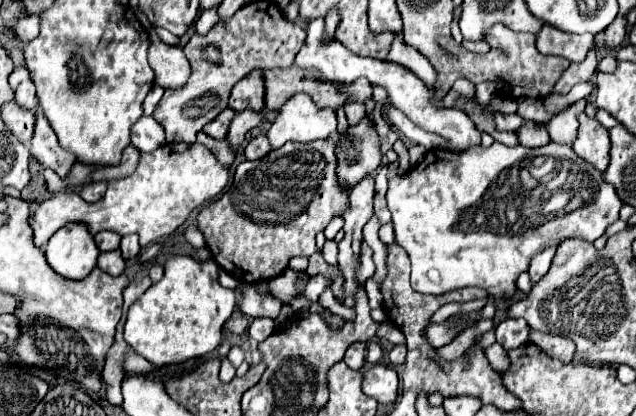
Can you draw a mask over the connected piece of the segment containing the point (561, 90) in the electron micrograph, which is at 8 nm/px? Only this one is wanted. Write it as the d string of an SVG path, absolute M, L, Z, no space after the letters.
M591 52L585 62L579 62L579 64L571 64L567 68L567 72L559 78L559 82L555 84L553 92L557 94L567 94L577 82L587 82L591 80L595 74L595 52Z

